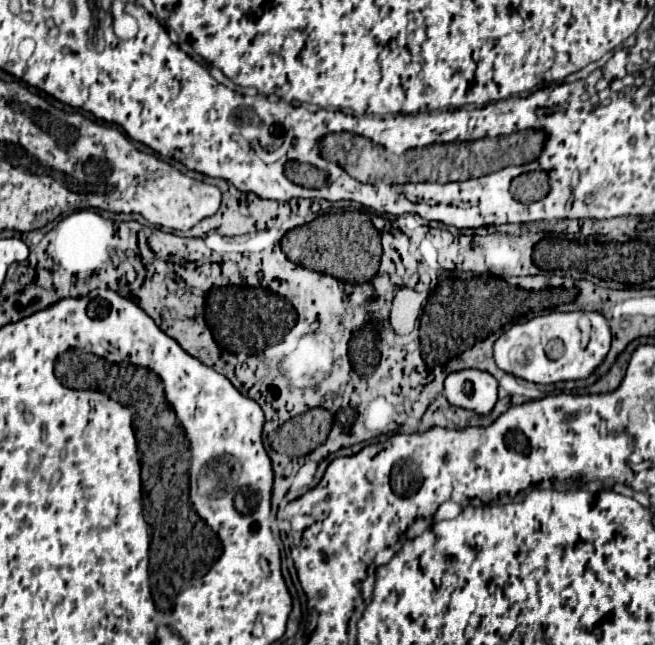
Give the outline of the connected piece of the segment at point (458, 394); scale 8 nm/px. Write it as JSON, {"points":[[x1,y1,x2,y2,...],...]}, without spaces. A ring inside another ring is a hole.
{"points":[[457,370,445,378,445,396,453,406,489,414,497,400,497,380,485,370]]}

